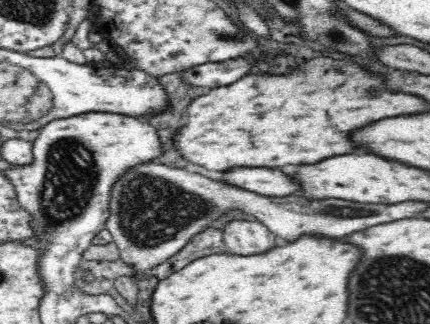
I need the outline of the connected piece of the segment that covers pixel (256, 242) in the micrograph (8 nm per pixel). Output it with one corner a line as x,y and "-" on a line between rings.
229,220
223,228
223,242
229,254
261,254
271,250
275,244
277,234
273,234
263,222
249,222
249,220

